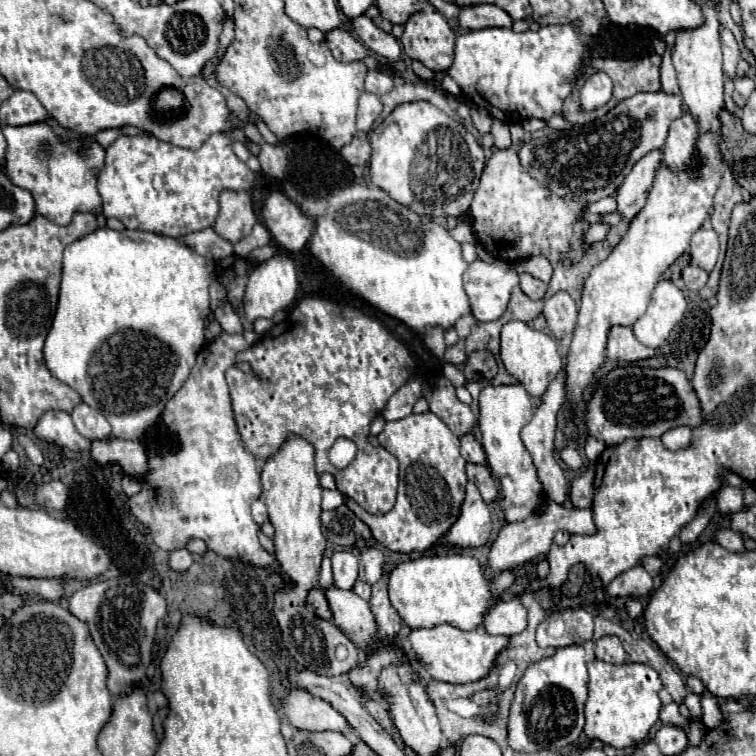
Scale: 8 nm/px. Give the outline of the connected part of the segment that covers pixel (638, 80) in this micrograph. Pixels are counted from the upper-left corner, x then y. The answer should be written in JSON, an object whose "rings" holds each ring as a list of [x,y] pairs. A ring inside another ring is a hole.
{"rings":[[[650,55],[644,59],[592,59],[586,65],[586,75],[592,75],[594,71],[604,71],[614,81],[614,95],[606,109],[614,107],[616,103],[640,93],[640,91],[660,91],[660,57]]]}

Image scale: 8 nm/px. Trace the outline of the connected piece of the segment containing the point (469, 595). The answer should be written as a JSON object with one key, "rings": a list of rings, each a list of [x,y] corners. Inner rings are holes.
{"rings":[[[456,553],[456,555],[422,555],[418,559],[410,559],[410,561],[396,565],[390,573],[388,593],[390,593],[390,601],[392,601],[394,609],[400,613],[400,617],[404,619],[404,623],[410,629],[422,629],[422,627],[430,629],[430,627],[448,623],[462,631],[474,631],[484,623],[484,617],[488,615],[488,611],[500,601],[492,593],[492,577],[486,575],[484,565],[476,557],[460,555],[460,553]]]}

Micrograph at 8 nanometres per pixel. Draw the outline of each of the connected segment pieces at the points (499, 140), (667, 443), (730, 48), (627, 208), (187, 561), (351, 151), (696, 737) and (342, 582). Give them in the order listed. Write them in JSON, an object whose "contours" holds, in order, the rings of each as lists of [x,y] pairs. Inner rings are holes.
{"contours":[[[[494,119],[492,123],[492,137],[494,137],[494,147],[496,149],[506,149],[510,147],[510,131],[508,131],[508,125],[500,119]]],[[[676,427],[676,429],[670,429],[666,431],[662,437],[660,437],[662,445],[670,451],[680,451],[680,449],[686,449],[692,445],[692,429],[690,427]]],[[[720,27],[720,35],[722,35],[722,53],[724,53],[724,73],[726,73],[726,77],[734,79],[736,65],[740,61],[740,49],[738,49],[734,35],[728,29]]],[[[650,151],[648,155],[644,155],[644,159],[636,163],[636,167],[624,179],[622,187],[618,189],[618,213],[624,215],[624,221],[634,219],[644,207],[660,163],[662,151]]],[[[176,549],[176,551],[170,553],[168,565],[174,573],[186,573],[192,565],[192,553],[186,551],[186,549]]],[[[354,137],[348,145],[342,147],[340,153],[350,165],[368,165],[370,155],[372,155],[372,147],[370,147],[370,143],[366,139]]],[[[692,719],[690,727],[688,727],[688,741],[690,743],[700,743],[702,737],[704,737],[704,723],[700,719]]],[[[351,551],[335,552],[331,556],[334,584],[343,590],[350,590],[358,577],[358,558]]]]}

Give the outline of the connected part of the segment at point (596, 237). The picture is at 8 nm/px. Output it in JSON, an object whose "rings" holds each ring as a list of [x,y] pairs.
{"rings":[[[606,223],[591,224],[586,235],[584,235],[584,241],[587,245],[592,245],[594,241],[602,241],[608,231],[610,231],[610,225],[606,225]]]}

